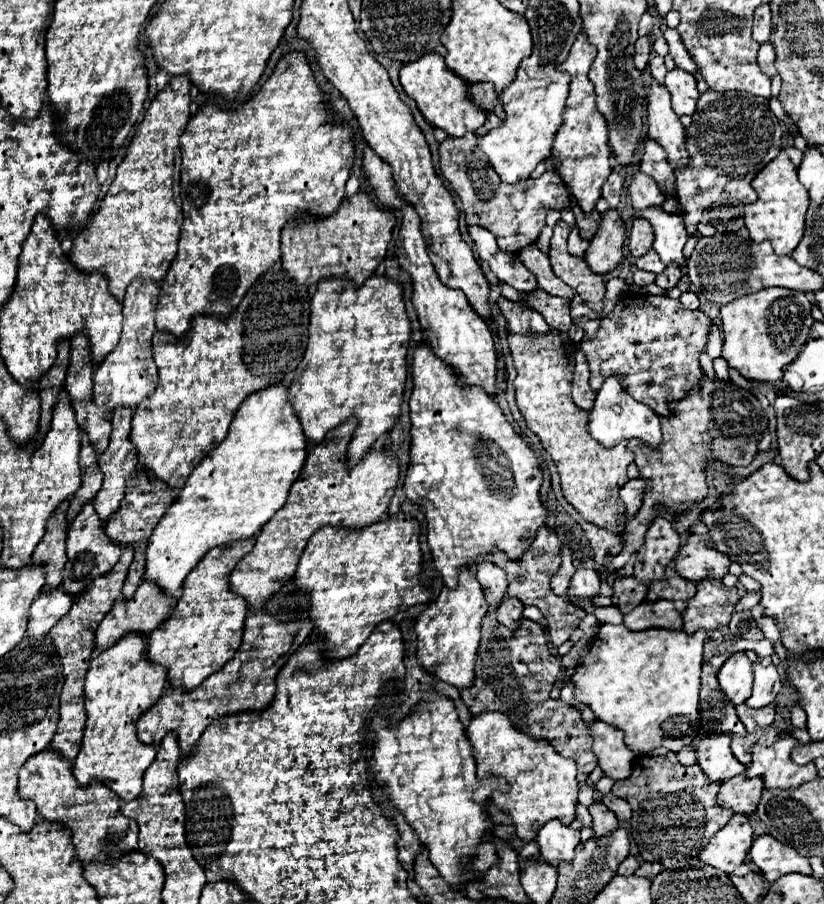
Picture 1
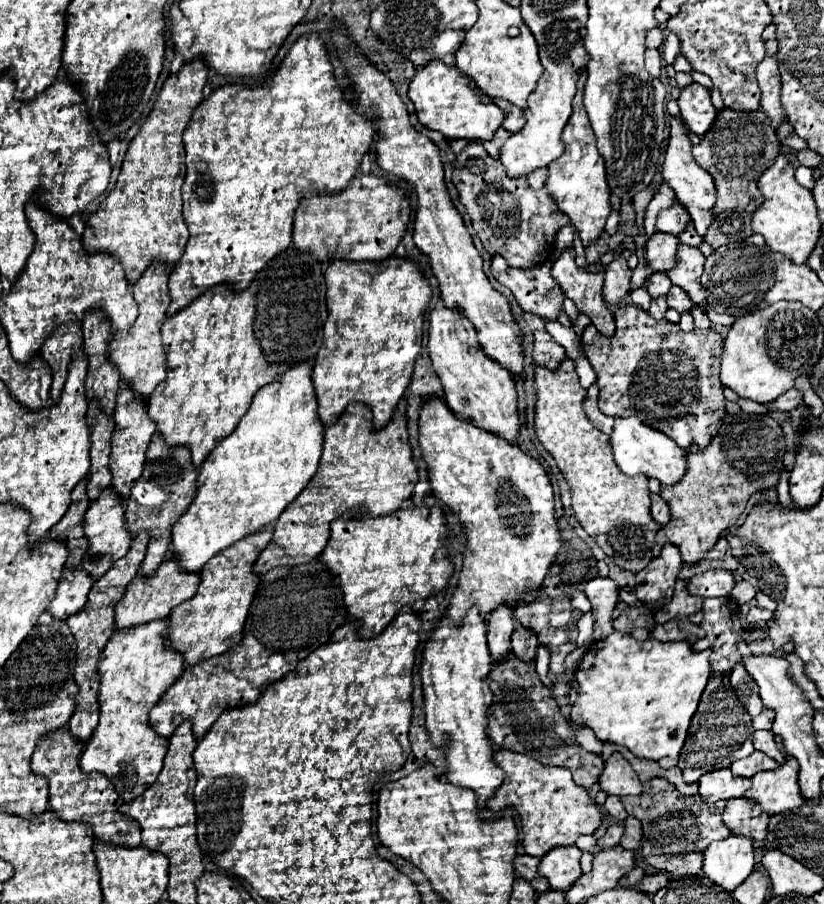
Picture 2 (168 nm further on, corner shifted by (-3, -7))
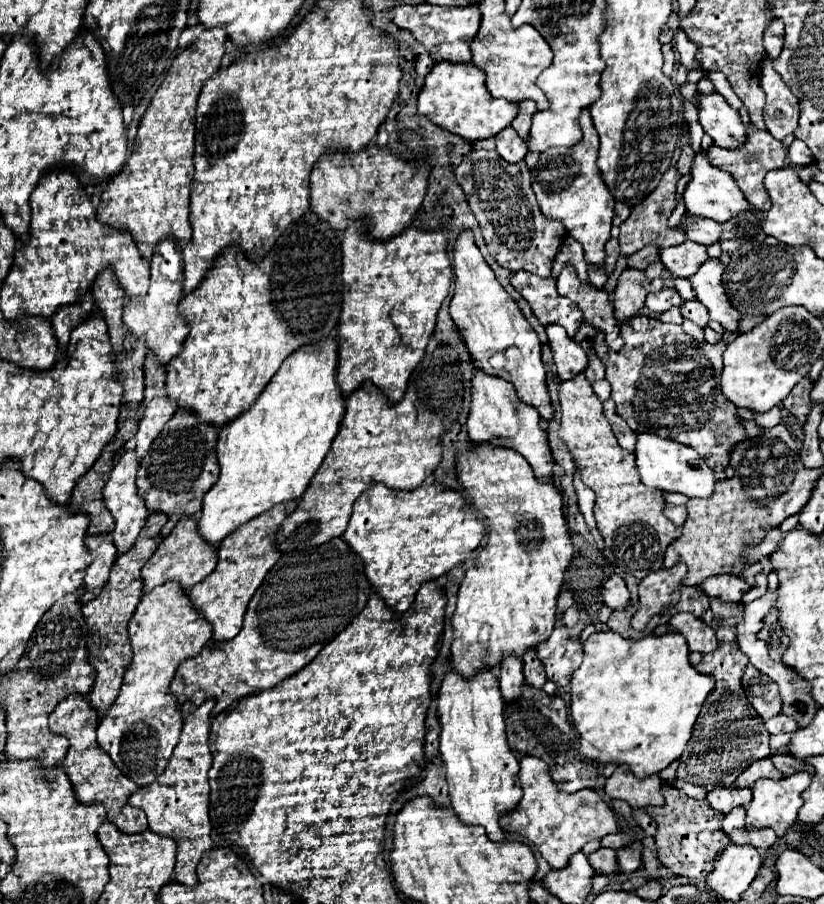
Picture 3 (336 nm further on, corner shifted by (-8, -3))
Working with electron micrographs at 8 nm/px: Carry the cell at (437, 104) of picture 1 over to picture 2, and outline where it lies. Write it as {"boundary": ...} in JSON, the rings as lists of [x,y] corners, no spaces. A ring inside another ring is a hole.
{"boundary":[[[440,61],[428,63],[426,67],[416,71],[408,89],[408,97],[414,103],[418,123],[432,131],[440,131],[452,141],[488,141],[504,121],[504,111],[498,105],[494,105],[490,97],[484,97],[482,103],[476,83],[472,83],[456,67],[448,67]]]}

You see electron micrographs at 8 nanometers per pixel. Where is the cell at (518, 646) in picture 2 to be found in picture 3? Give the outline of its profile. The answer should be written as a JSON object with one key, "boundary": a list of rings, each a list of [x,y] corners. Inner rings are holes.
{"boundary":[[[527,649],[523,653],[523,673],[525,673],[525,681],[533,683],[535,687],[543,687],[547,677],[545,677],[545,669],[543,663],[537,657],[535,649]]]}

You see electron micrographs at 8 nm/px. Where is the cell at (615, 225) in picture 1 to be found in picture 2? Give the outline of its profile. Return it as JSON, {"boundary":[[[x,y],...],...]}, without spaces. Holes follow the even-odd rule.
{"boundary":[[[616,257],[604,275],[604,299],[608,305],[618,305],[630,293],[632,271],[626,265],[624,257]]]}

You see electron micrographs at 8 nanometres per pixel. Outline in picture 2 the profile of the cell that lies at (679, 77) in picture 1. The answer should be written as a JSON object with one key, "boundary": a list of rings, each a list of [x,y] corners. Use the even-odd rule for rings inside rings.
{"boundary":[[[698,83],[682,89],[678,105],[682,119],[696,135],[704,135],[704,131],[708,131],[708,127],[712,127],[712,123],[716,121],[718,109],[710,101],[710,91]]]}

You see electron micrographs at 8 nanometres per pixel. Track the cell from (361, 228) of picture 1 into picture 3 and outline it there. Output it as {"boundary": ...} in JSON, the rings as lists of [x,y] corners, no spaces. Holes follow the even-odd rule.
{"boundary":[[[375,145],[357,155],[325,153],[311,171],[311,211],[333,231],[361,223],[371,241],[389,241],[413,223],[427,191],[429,171],[427,163],[407,163]]]}

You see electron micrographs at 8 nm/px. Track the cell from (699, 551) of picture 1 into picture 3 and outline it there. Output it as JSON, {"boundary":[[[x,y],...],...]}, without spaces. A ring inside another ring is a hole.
{"boundary":[[[717,575],[701,583],[701,591],[709,597],[719,597],[721,601],[741,601],[743,593],[751,587],[743,577],[737,575]]]}

